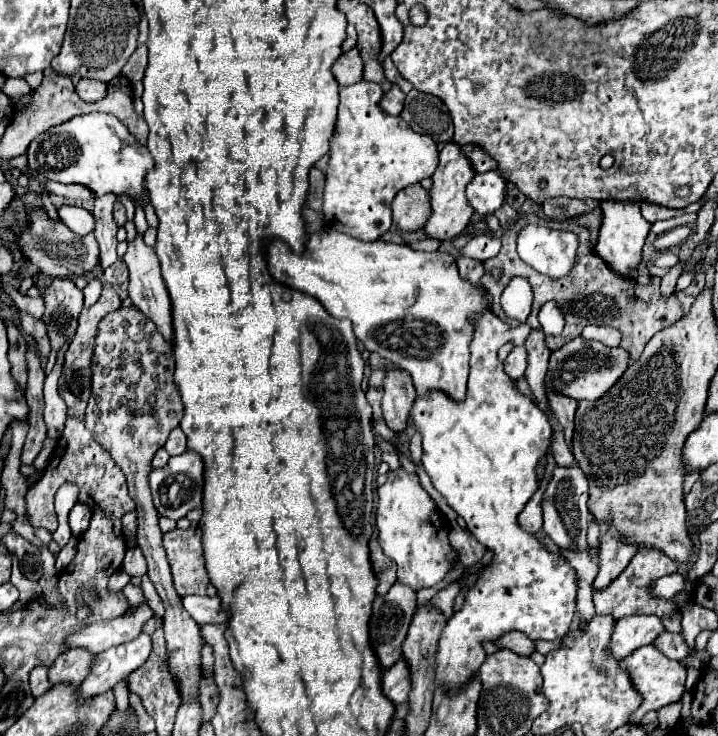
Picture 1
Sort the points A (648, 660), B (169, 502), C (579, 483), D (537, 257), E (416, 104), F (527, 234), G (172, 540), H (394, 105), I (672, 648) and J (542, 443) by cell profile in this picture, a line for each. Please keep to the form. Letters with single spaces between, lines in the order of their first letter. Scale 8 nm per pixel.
A
B
C
D F
E
G
H
I
J

